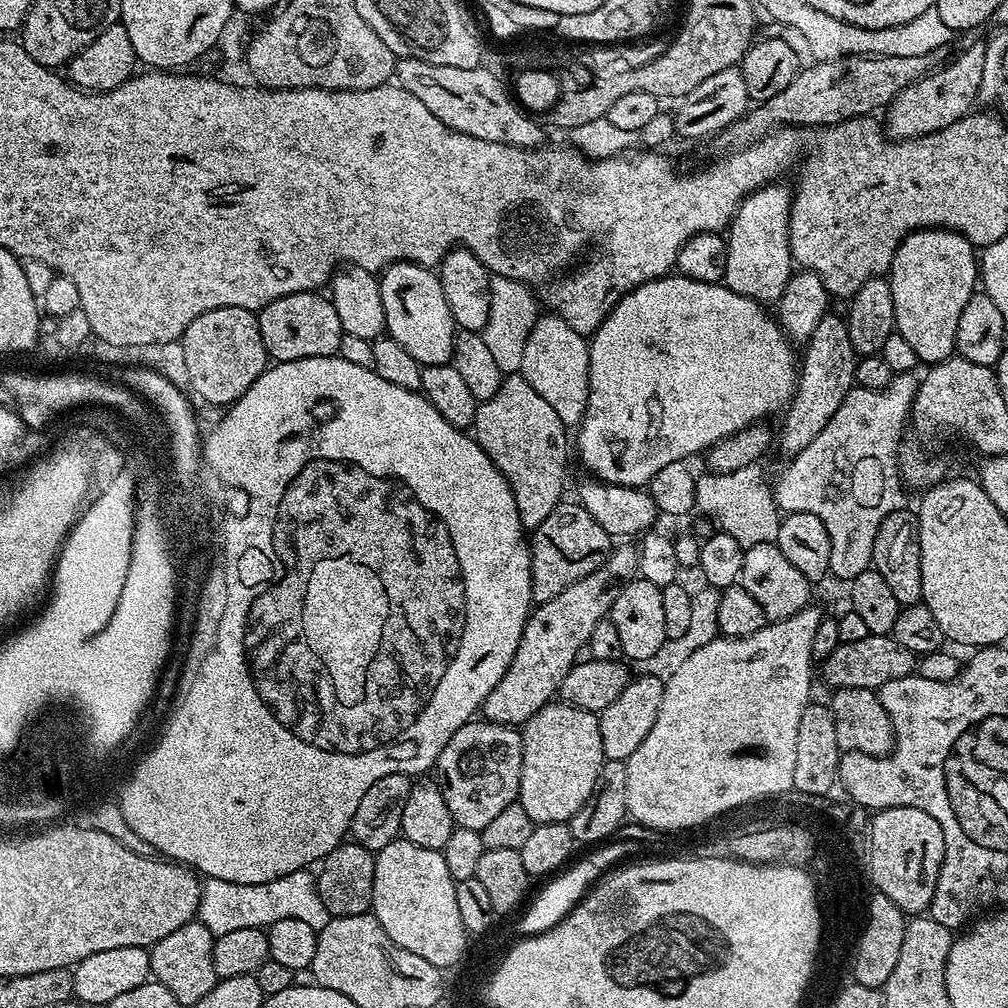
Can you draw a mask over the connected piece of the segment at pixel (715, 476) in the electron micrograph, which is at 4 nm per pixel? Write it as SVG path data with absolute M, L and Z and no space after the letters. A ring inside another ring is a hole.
M759 463L747 464L744 467L739 467L738 470L730 472L705 472L701 473L695 484L695 502L698 512L706 514L712 518L717 524L716 526L724 531L732 538L737 539L738 544L744 549L750 546L764 545L775 543L778 536L778 526L781 522L780 510L774 500L771 485L766 484L764 474Z

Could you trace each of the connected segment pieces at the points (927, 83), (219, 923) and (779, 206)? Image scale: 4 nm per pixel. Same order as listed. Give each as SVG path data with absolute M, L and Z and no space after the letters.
M985 43L972 44L964 52L947 61L928 76L924 76L918 82L907 87L902 94L898 94L888 105L884 117L884 128L891 139L905 140L916 136L924 136L926 133L934 133L952 125L973 109L976 96L979 97L986 80L987 68L985 66L985 54L987 45Z
M311 871L291 872L282 878L274 878L261 884L239 884L225 880L205 879L200 889L198 919L212 932L213 937L230 934L230 930L247 928L268 929L282 918L299 918L307 922L315 932L328 925L329 914L316 889L316 878Z
M773 182L765 187L757 188L742 203L736 207L736 216L732 219L730 231L727 233L728 253L726 254L726 270L723 285L734 290L734 294L756 300L765 306L775 305L780 299L782 290L786 290L786 282L792 277L794 261L792 251L788 246L788 221L792 214L792 192L779 188L779 183Z

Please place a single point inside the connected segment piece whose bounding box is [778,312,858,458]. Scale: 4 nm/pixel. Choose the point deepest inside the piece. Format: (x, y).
(827, 373)

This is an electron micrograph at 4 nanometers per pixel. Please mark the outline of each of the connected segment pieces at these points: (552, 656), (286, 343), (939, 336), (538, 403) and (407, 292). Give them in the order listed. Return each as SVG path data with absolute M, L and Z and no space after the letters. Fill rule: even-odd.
M617 543L597 572L586 574L586 578L574 582L574 586L566 586L558 598L533 607L506 674L484 699L483 719L495 724L523 726L559 693L566 674L587 649L594 626L611 613L614 598L618 598L620 591L637 579L640 554L628 544L631 543Z
M319 291L286 294L260 309L262 342L273 361L326 358L339 353L345 330L342 322L338 322L338 310L334 310L331 299L320 295L324 294Z
M918 228L911 232L892 254L890 283L896 315L895 331L902 338L906 338L906 342L910 342L921 365L937 364L955 353L958 319L966 302L975 295L974 286L976 284L977 287L980 276L974 252L975 247L959 232L948 228Z
M508 374L494 398L477 403L470 432L506 478L524 529L542 526L550 510L565 499L564 479L568 476L570 432L554 407L530 386L525 376Z
M405 260L392 264L378 276L382 290L382 310L386 310L384 323L387 335L400 343L420 365L447 364L453 359L456 323L442 294L442 282L431 268L411 264Z

